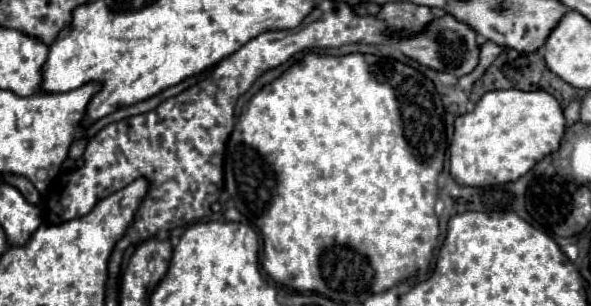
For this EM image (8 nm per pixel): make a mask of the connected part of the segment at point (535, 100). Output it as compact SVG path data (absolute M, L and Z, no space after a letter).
M543 90L487 92L471 112L455 120L455 134L449 146L451 176L457 184L475 188L519 180L543 156L559 148L563 132L563 110L551 94Z

